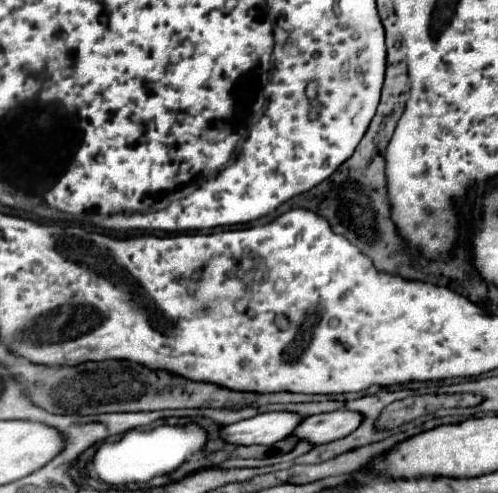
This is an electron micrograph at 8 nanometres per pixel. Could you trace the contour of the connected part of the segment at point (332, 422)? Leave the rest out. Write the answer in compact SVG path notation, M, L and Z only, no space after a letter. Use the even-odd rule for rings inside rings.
M342 409L342 411L330 411L306 417L296 427L294 435L300 441L322 445L350 435L352 431L356 431L356 427L360 427L360 415L356 415L356 411Z

